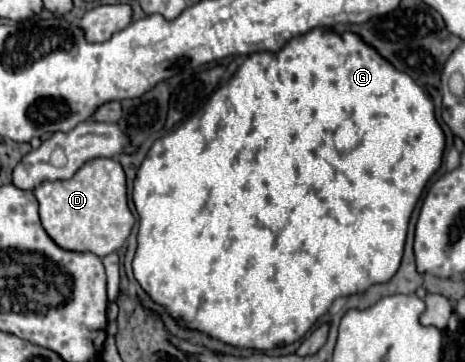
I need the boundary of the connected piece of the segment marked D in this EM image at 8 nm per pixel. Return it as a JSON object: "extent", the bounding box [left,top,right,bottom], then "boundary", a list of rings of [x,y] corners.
{"extent":[33,159,135,257],"boundary":[[[91,159],[67,181],[43,181],[33,189],[47,235],[63,249],[105,257],[129,237],[135,217],[127,207],[125,173],[115,159]]]}

